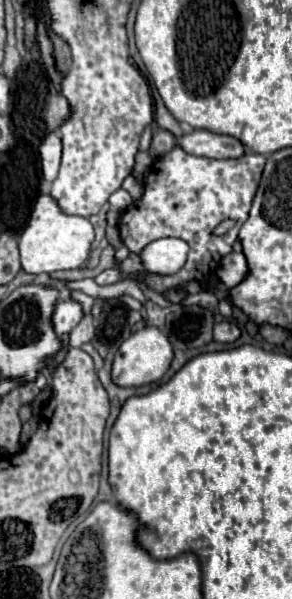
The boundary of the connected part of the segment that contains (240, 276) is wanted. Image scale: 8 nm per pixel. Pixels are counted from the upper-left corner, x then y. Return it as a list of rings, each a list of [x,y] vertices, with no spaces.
[[[230,252],[228,256],[224,256],[224,260],[220,262],[220,268],[218,268],[218,276],[224,286],[236,288],[248,276],[248,262],[246,262],[244,254]]]

